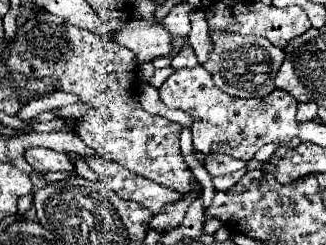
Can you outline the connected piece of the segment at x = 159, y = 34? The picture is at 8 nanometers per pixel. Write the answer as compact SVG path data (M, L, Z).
M131 20L123 24L119 30L111 36L117 44L129 48L135 52L137 62L151 62L157 56L169 56L171 36L167 30L161 28L161 24L145 24L141 20Z

